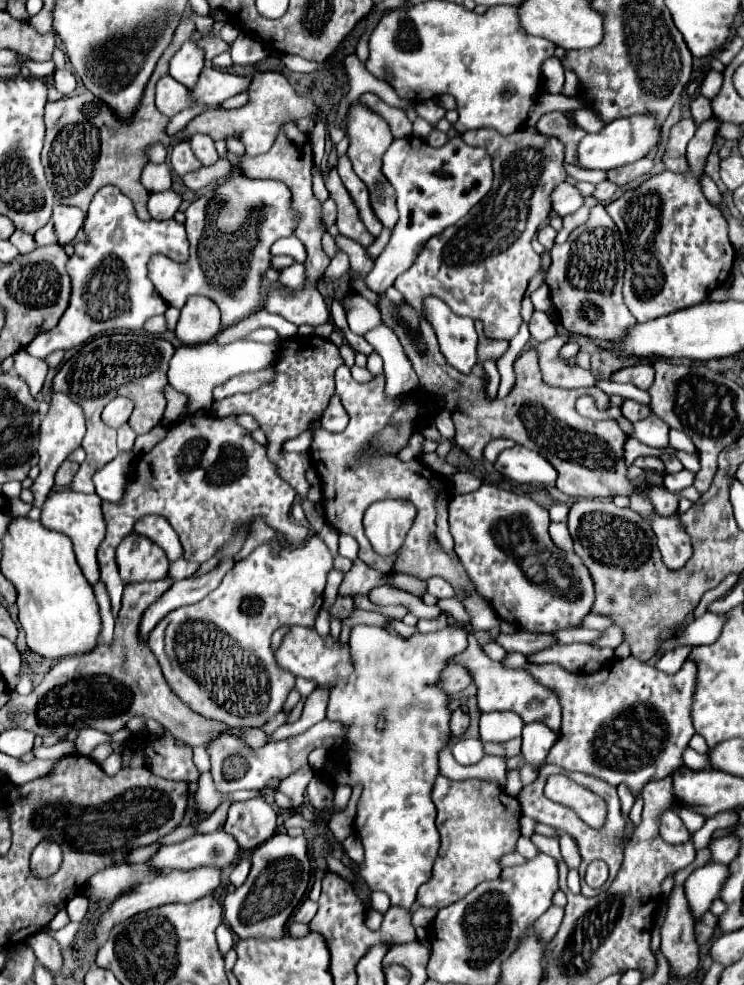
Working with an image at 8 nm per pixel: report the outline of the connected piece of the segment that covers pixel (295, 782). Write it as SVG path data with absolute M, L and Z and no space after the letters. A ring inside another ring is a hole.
M303 766L283 780L283 794L291 798L293 808L303 804L303 794L305 794L305 788L311 778L313 778L313 770L309 766Z

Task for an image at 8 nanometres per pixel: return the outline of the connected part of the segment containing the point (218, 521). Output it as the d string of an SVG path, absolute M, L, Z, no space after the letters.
M185 416L169 430L161 444L157 444L151 452L137 456L133 466L135 478L127 484L121 504L101 504L107 532L103 544L99 544L97 560L101 582L105 584L111 600L113 616L119 612L123 592L123 580L115 564L115 548L127 534L133 532L133 524L145 514L159 514L167 518L187 556L199 564L211 558L215 550L231 538L237 524L255 516L261 516L291 546L299 546L309 534L307 528L289 520L295 490L275 476L275 466L267 460L265 448L257 444L233 416Z

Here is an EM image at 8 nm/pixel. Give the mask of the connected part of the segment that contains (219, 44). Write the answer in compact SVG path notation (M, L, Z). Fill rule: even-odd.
M219 38L199 40L197 44L207 52L207 60L213 60L217 54L221 54L221 52L225 52L230 49L230 46L226 42L223 42L223 40L219 40Z

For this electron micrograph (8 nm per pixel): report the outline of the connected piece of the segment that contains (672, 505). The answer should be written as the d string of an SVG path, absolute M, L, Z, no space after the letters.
M651 484L651 492L643 494L651 504L655 504L655 512L659 512L659 516L673 516L677 512L679 498L673 492L669 492L665 486Z

